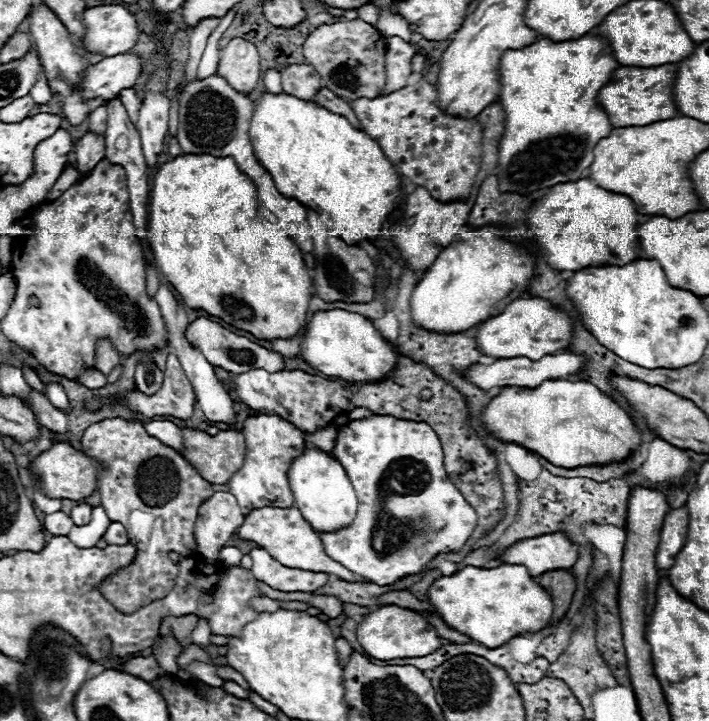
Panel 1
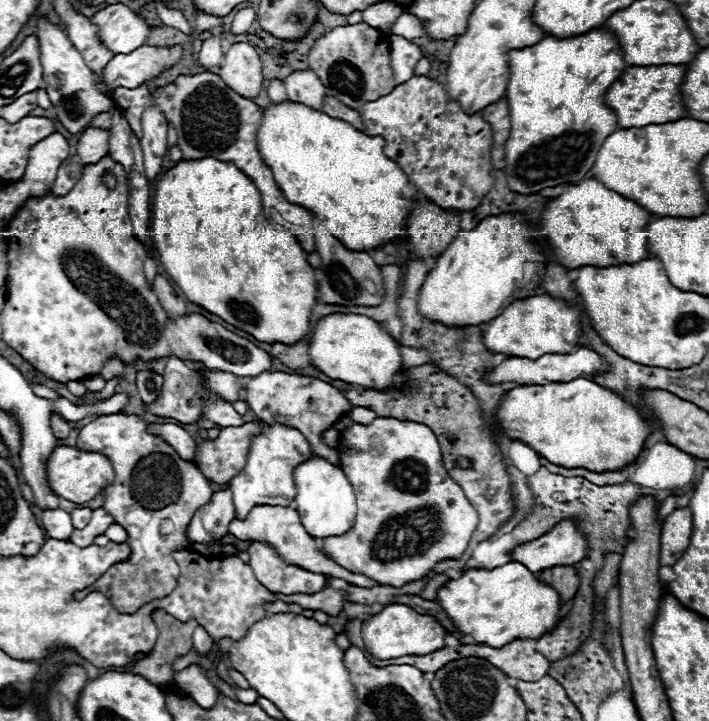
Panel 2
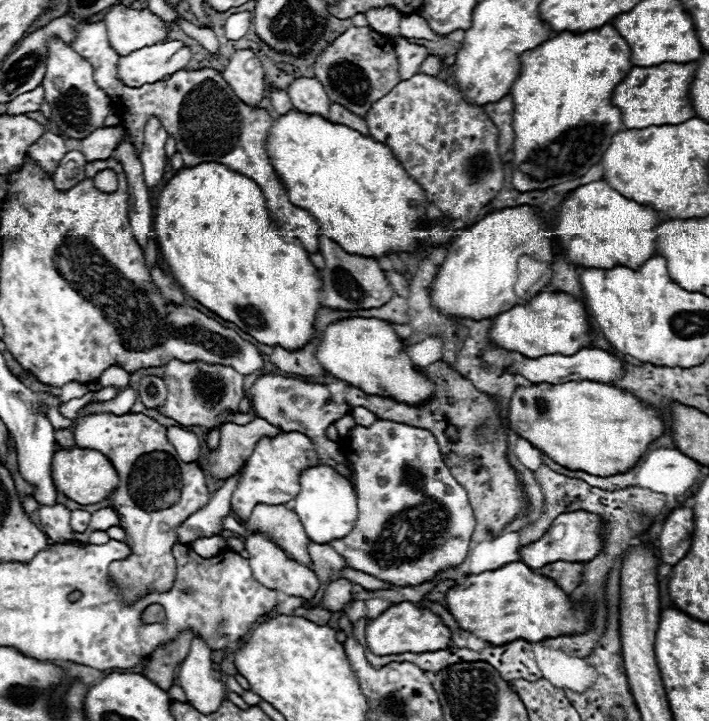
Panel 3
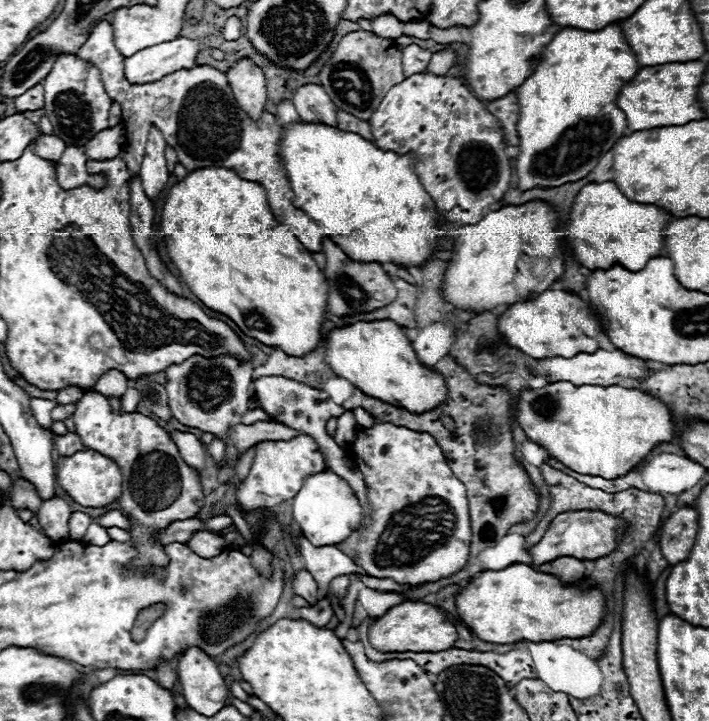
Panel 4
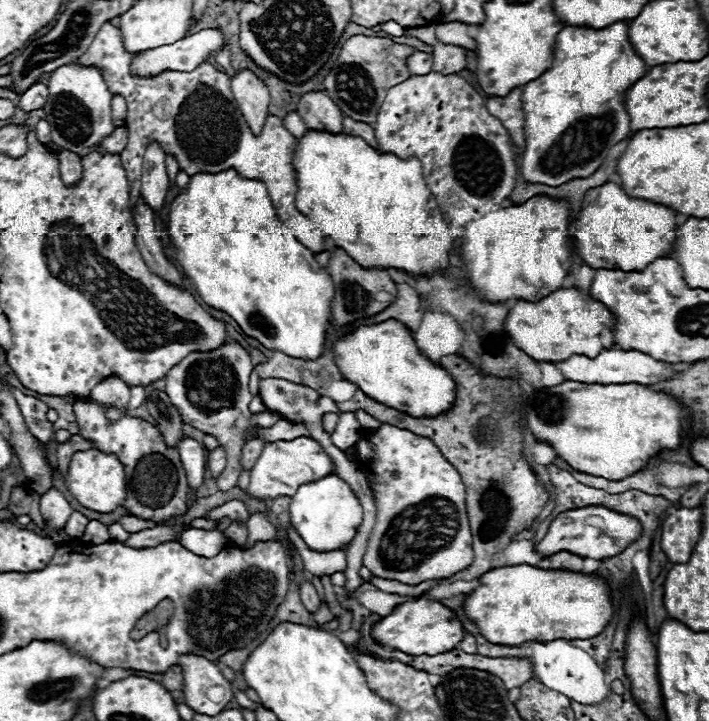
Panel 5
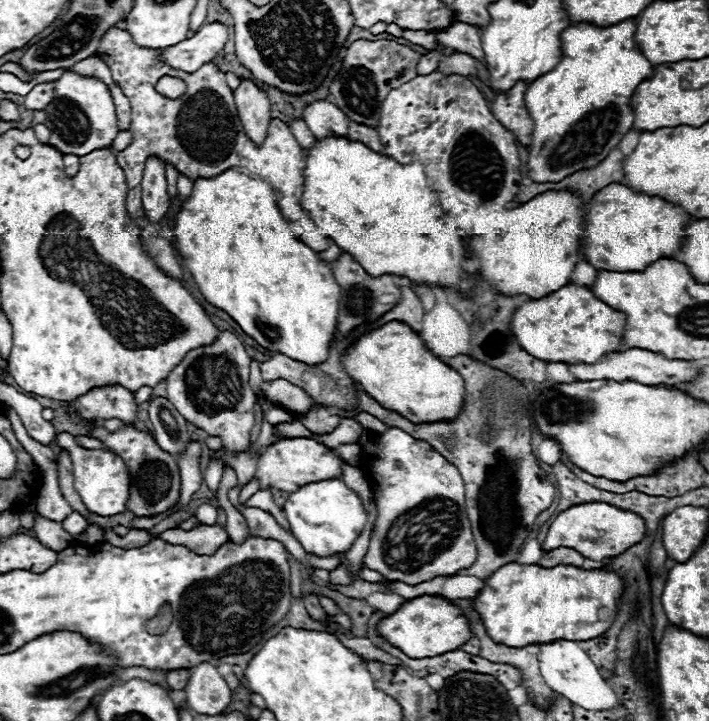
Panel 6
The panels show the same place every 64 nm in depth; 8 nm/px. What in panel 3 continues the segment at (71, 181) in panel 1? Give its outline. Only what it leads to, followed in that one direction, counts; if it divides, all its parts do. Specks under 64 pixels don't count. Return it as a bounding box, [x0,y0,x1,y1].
[54,150,86,190]

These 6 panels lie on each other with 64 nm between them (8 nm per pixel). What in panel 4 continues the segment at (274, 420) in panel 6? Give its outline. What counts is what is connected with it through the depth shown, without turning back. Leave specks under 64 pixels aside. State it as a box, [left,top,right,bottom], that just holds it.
[242,410,272,424]

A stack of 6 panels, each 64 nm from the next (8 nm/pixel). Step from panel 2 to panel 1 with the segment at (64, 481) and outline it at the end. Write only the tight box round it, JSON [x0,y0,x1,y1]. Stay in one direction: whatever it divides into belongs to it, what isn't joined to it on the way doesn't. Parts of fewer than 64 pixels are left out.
[34,442,102,500]

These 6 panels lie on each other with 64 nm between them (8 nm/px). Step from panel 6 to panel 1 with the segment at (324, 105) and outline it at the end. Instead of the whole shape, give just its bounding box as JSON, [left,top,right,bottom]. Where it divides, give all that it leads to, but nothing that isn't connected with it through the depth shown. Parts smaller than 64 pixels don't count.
[282,64,322,102]

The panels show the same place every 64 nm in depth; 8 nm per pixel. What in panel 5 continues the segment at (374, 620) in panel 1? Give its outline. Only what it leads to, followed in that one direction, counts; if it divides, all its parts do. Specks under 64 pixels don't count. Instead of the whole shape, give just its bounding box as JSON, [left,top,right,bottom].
[372,598,466,656]

